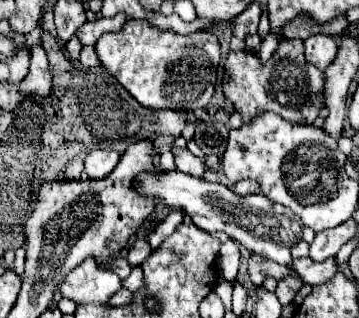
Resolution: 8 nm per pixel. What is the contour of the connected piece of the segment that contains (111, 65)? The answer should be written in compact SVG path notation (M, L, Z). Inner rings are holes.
M128 20L120 32L104 34L94 48L108 74L146 108L194 112L210 104L220 62L220 46L210 32L180 36L174 32L160 32L146 20Z

